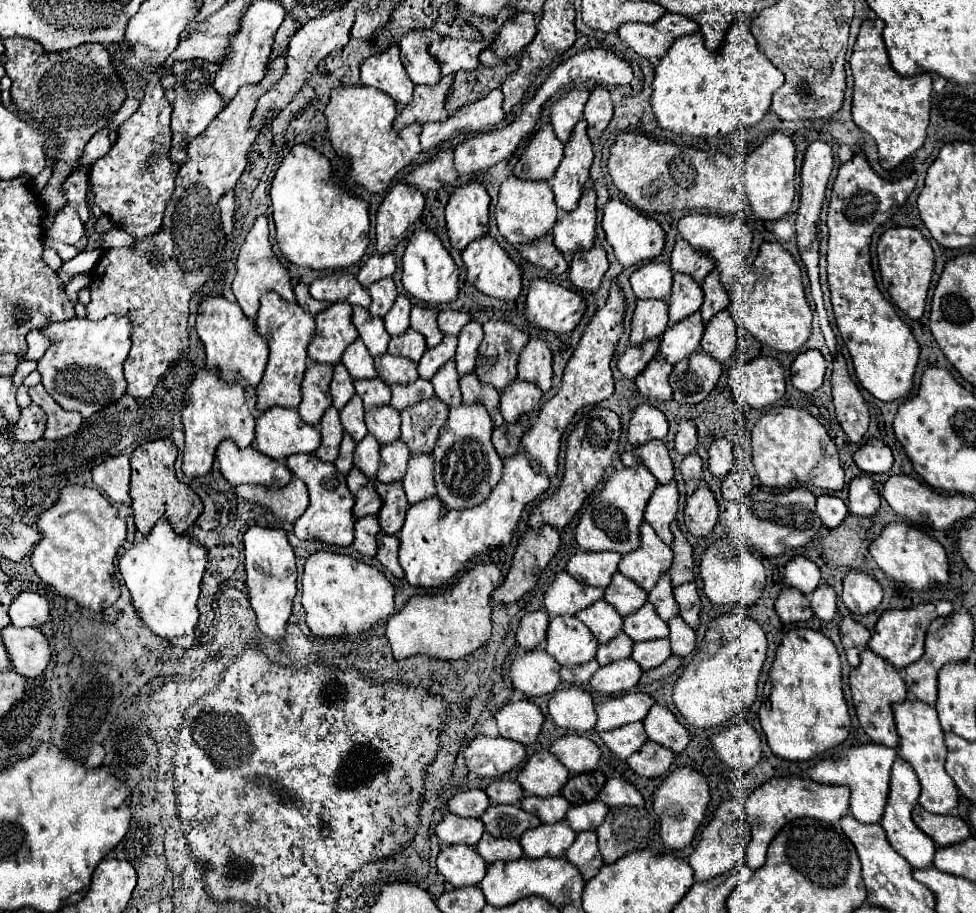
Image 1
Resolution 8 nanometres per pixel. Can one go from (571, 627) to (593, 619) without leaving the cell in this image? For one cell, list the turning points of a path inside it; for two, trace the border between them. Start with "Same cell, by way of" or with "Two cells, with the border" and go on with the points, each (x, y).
Two cells, with the border (578, 615), (578, 619), (592, 631), (599, 644)

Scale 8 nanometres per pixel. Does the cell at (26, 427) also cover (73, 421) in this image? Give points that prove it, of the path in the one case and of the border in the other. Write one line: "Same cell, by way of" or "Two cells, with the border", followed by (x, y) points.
Two cells, with the border (32, 402), (34, 402), (36, 405), (39, 405), (46, 414), (46, 428), (43, 434), (43, 438)

